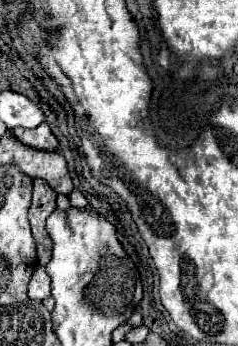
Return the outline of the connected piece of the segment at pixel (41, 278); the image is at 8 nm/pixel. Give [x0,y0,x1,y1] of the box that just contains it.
[29,267,51,301]

